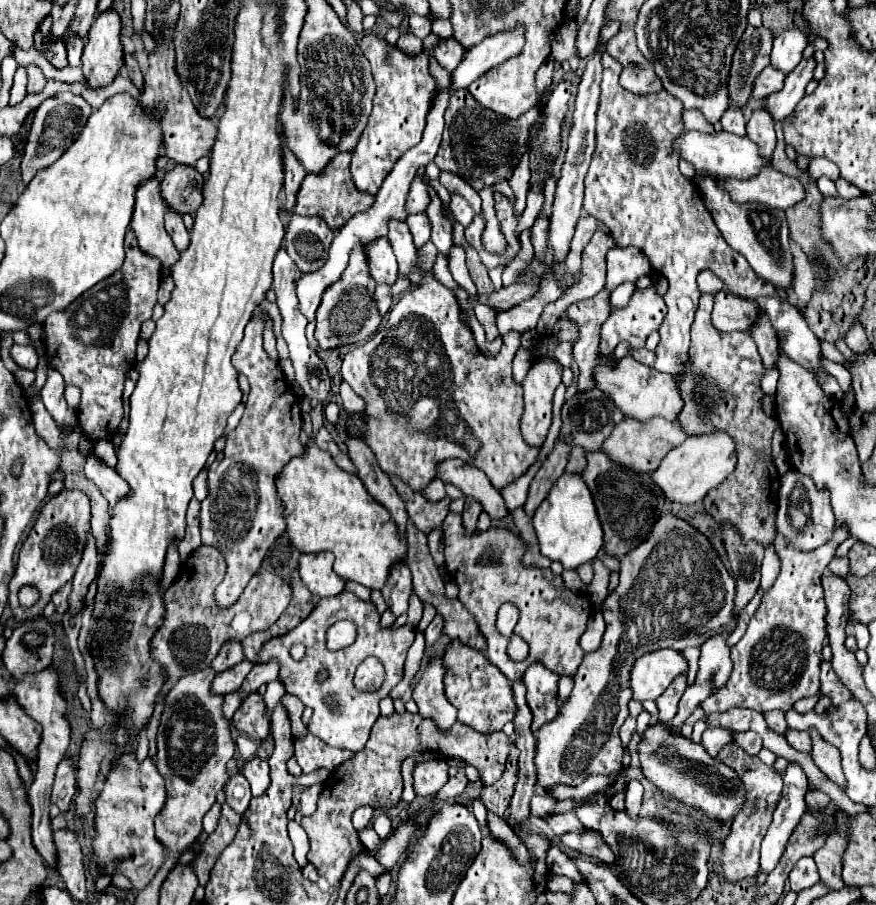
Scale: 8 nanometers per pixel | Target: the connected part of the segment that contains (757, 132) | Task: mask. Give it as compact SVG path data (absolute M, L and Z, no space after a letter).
M762 107L750 113L746 123L746 133L748 133L748 139L752 139L758 145L760 155L766 161L770 161L774 153L774 145L776 145L776 133L774 133L772 117Z

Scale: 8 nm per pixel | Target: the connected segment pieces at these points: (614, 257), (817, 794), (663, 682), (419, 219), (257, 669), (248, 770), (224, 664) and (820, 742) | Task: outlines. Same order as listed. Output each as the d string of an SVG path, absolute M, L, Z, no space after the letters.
M612 247L606 255L608 271L606 271L606 289L614 291L616 285L624 281L636 281L642 275L650 275L652 267L648 257L636 247Z
M808 791L806 793L806 803L808 803L810 809L822 809L822 805L826 807L830 803L830 799L822 791Z
M660 649L638 657L632 665L630 679L636 701L658 699L672 679L688 671L686 659L672 649Z
M416 213L416 215L408 215L406 219L408 227L410 227L410 233L414 237L414 243L416 247L422 247L424 243L430 241L430 221L424 213Z
M272 659L272 663L254 665L254 669L248 673L248 677L242 683L242 691L256 691L260 685L276 681L278 671L280 671L280 665L276 663L276 659Z
M258 755L252 757L252 759L248 759L242 765L242 775L248 779L254 797L262 795L268 789L268 783L270 783L270 775L268 773L270 773L268 761L266 759L260 759Z
M232 641L232 643L226 643L220 649L220 653L216 655L216 659L212 661L212 667L216 667L216 671L220 673L220 671L226 671L226 669L238 665L240 661L244 661L244 649L242 649L240 643Z
M814 728L810 729L810 737L812 737L812 759L816 767L820 767L820 771L824 771L844 792L846 779L842 773L840 751L836 751L836 747L830 747L830 743L824 743L824 739L820 739L820 734Z

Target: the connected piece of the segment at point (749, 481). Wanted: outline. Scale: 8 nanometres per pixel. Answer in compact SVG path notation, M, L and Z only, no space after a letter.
M702 294L692 323L692 345L688 375L676 379L684 407L676 417L686 435L704 435L708 431L724 431L736 443L738 463L730 477L704 497L706 511L716 519L720 527L732 527L744 541L756 541L768 547L776 539L776 507L780 475L772 461L772 433L778 421L762 411L760 379L764 375L764 363L758 355L756 343L748 331L722 333L712 325L713 294Z

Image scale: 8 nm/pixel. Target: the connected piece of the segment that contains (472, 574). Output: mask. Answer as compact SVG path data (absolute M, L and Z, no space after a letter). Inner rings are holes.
M448 513L442 523L442 531L446 545L446 569L450 575L454 575L458 583L458 599L476 617L480 633L488 643L488 661L494 663L510 681L520 679L526 667L534 661L544 663L544 667L558 675L576 675L576 669L584 657L584 651L580 647L580 635L586 631L586 621L592 613L590 599L570 591L564 586L561 575L554 575L552 569L540 569L536 565L524 567L522 557L528 545L518 533L512 533L510 529L492 527L488 531L474 531L472 535L464 535L464 525L460 523L460 517L456 513ZM502 603L512 603L520 611L520 621L514 629L514 635L522 637L530 647L530 653L524 661L512 661L508 657L510 639L502 637L496 631L496 611Z

